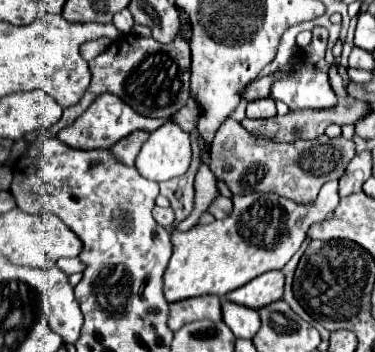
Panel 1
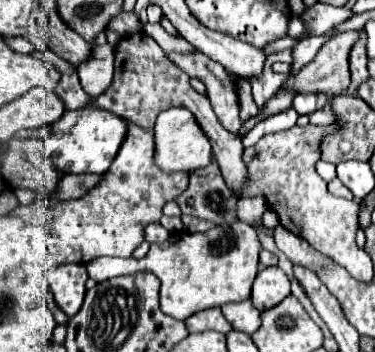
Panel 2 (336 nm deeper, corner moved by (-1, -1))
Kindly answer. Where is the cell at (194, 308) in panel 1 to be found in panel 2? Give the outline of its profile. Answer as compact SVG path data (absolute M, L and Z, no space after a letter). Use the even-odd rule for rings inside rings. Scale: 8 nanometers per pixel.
M207 308L207 310L201 310L193 316L189 316L185 320L185 326L189 332L205 332L205 330L217 330L217 332L223 332L227 334L231 330L229 322L225 320L221 308Z

